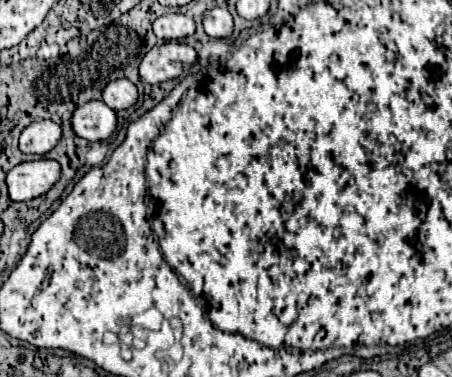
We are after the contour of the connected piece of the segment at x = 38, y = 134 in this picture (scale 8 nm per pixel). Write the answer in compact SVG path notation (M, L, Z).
M52 120L32 122L20 136L20 150L24 154L48 154L62 138L60 124Z

